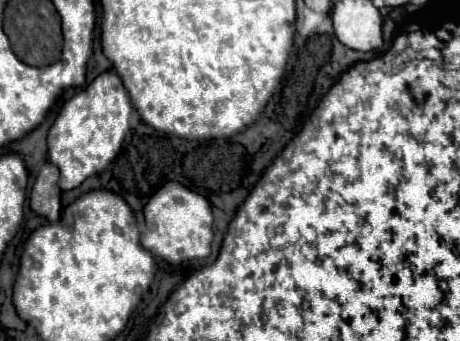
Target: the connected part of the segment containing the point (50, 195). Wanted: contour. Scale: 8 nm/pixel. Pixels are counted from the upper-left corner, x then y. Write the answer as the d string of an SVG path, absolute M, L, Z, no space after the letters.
M44 163L36 183L30 193L30 207L34 213L46 217L50 223L60 221L60 189L58 189L60 171L52 163Z

